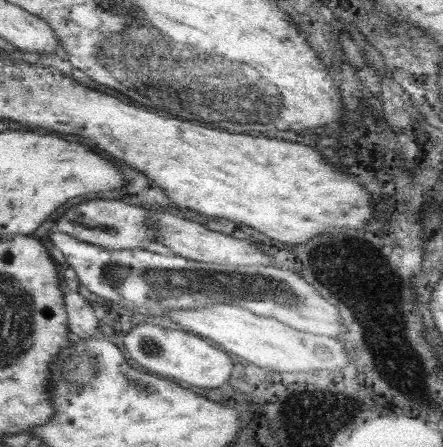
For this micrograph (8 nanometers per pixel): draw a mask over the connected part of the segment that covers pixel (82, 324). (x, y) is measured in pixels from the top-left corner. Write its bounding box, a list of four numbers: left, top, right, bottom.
[64,290,99,338]

